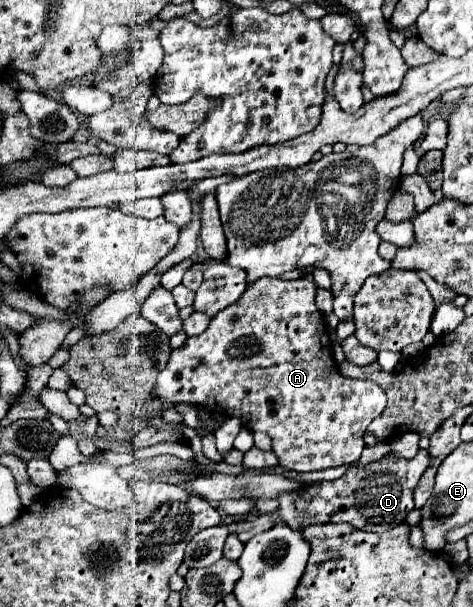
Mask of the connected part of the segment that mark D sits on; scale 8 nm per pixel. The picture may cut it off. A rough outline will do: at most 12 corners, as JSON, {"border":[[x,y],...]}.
{"border":[[386,455],[280,493],[292,529],[346,521],[384,533],[414,509],[430,465]]}

